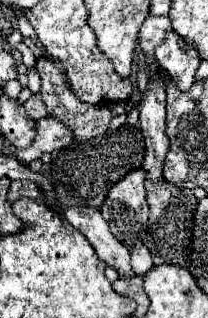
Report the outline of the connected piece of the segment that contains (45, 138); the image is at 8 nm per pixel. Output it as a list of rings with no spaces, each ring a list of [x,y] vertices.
[[[47,116],[37,120],[37,138],[35,142],[25,148],[25,150],[17,150],[17,158],[23,164],[29,164],[37,158],[41,158],[41,154],[45,152],[53,152],[53,150],[61,150],[65,146],[69,146],[73,142],[73,132],[57,118]]]

